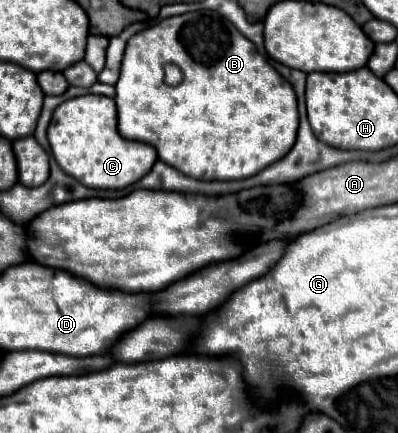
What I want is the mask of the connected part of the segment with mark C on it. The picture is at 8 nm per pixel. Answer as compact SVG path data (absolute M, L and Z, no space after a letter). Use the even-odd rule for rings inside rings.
M79 96L65 100L53 112L47 130L51 154L63 172L71 174L87 188L117 190L141 180L155 164L155 148L143 142L125 140L117 132L115 100L107 96Z

